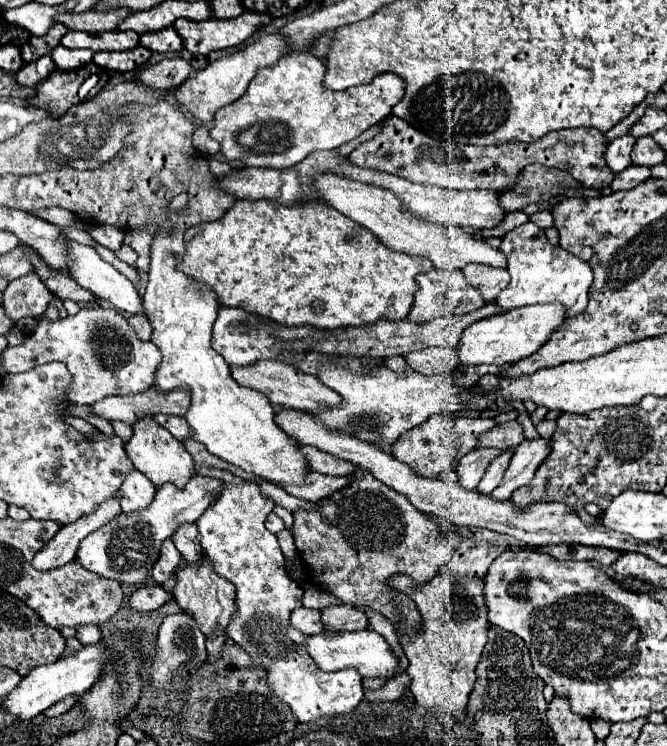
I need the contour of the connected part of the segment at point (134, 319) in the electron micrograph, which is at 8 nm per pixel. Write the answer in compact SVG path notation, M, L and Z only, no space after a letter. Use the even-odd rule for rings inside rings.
M132 314L128 316L128 322L132 324L132 328L136 330L136 334L142 338L142 340L148 340L150 334L152 334L152 326L148 322L148 318L144 314Z

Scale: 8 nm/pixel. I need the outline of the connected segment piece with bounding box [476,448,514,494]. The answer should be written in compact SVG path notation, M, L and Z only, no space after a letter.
M506 448L506 450L502 450L502 452L496 456L496 460L490 462L490 466L488 466L486 472L484 472L484 478L480 480L480 484L478 484L478 488L476 488L480 494L492 492L492 490L500 484L502 474L504 474L504 470L508 468L508 462L510 462L512 454L514 454L514 448Z

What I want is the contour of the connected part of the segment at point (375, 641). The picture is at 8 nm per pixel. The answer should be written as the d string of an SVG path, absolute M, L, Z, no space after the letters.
M362 630L362 632L324 632L324 634L306 636L304 650L308 652L308 656L312 656L316 666L324 672L356 668L362 678L388 676L398 664L398 658L392 654L388 642L374 630L372 632L370 630Z

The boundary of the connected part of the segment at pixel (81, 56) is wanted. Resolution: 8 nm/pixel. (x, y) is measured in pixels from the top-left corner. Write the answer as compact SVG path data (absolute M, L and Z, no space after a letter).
M62 44L52 50L52 60L56 62L56 66L60 70L82 68L84 64L92 62L92 56L94 56L94 52L90 52L90 50L70 50L70 48L64 48Z

